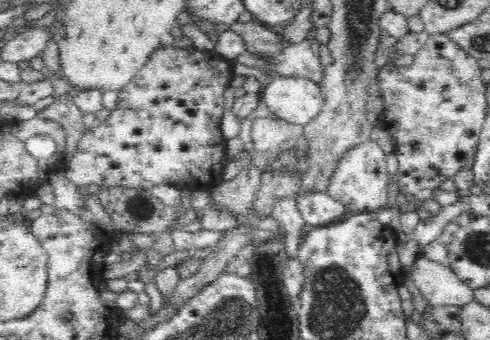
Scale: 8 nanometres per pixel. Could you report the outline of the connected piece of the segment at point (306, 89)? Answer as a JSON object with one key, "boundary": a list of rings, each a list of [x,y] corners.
{"boundary":[[[276,78],[263,90],[267,108],[275,117],[293,124],[309,124],[322,109],[323,93],[315,83],[295,78]]]}

